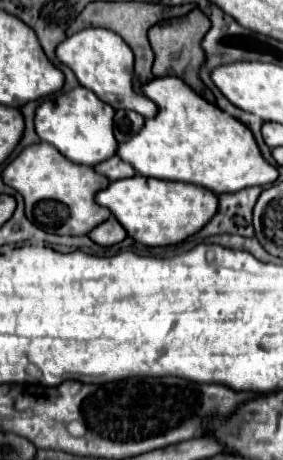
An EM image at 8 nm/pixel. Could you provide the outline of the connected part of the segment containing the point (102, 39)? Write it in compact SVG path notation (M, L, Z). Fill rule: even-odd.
M100 27L82 29L82 31L74 33L72 37L64 39L56 47L56 57L60 63L68 65L74 71L80 85L94 91L101 101L110 104L115 110L132 110L140 113L146 119L156 115L158 107L148 97L138 95L132 89L134 55L118 33L114 33L110 29L100 29Z

